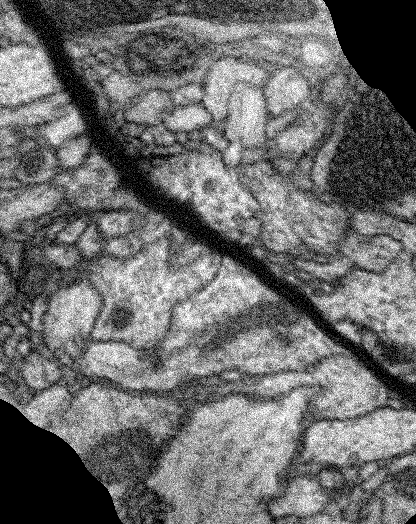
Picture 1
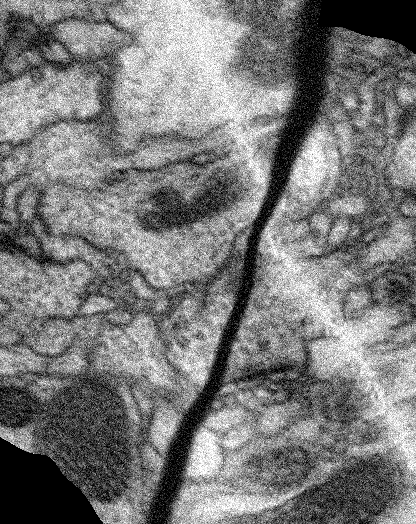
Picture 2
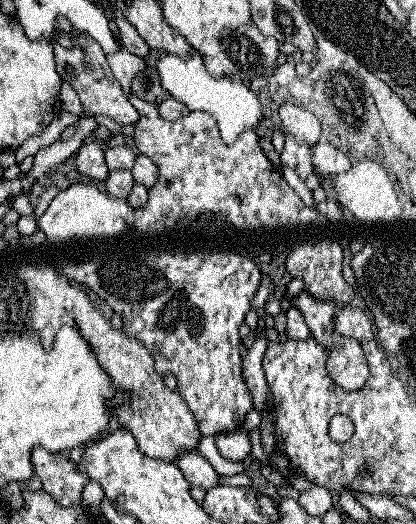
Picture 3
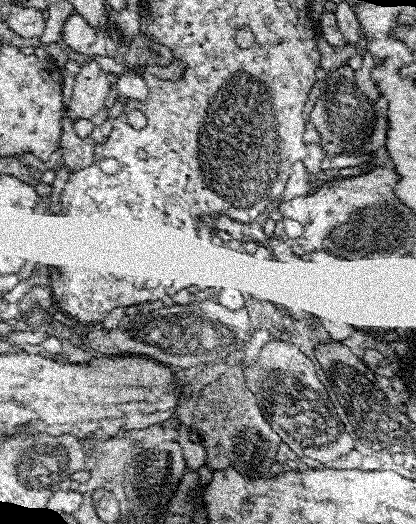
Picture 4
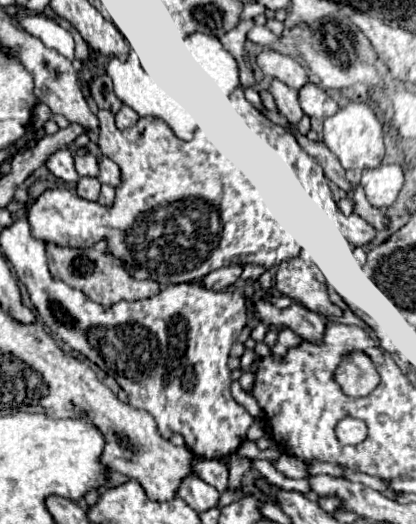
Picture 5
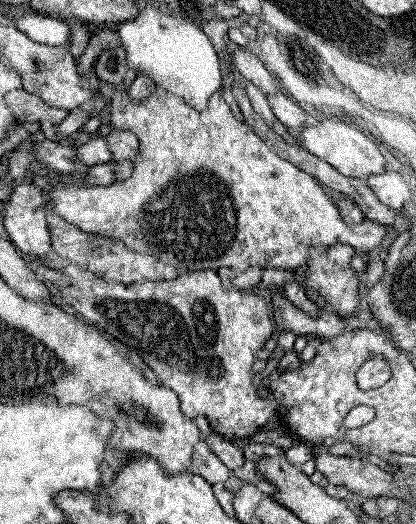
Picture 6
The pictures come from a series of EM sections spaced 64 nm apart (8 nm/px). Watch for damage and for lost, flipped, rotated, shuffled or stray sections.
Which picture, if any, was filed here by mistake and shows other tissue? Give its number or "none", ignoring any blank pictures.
4

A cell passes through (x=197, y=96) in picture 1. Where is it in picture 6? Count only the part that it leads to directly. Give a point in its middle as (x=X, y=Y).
(x=289, y=113)

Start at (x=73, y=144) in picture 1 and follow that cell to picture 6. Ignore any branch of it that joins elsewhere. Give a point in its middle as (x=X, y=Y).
(x=141, y=91)

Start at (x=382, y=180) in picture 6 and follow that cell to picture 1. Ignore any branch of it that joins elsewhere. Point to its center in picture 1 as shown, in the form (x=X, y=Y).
(x=286, y=89)

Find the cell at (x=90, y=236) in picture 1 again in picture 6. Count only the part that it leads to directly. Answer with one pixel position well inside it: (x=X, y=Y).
(x=101, y=175)

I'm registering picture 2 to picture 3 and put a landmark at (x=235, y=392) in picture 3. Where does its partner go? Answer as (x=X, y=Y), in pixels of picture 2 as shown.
(x=70, y=227)

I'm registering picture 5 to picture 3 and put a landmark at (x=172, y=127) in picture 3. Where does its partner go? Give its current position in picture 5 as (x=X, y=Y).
(x=130, y=134)

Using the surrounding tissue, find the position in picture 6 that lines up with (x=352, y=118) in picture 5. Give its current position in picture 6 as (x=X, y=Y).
(x=336, y=132)

